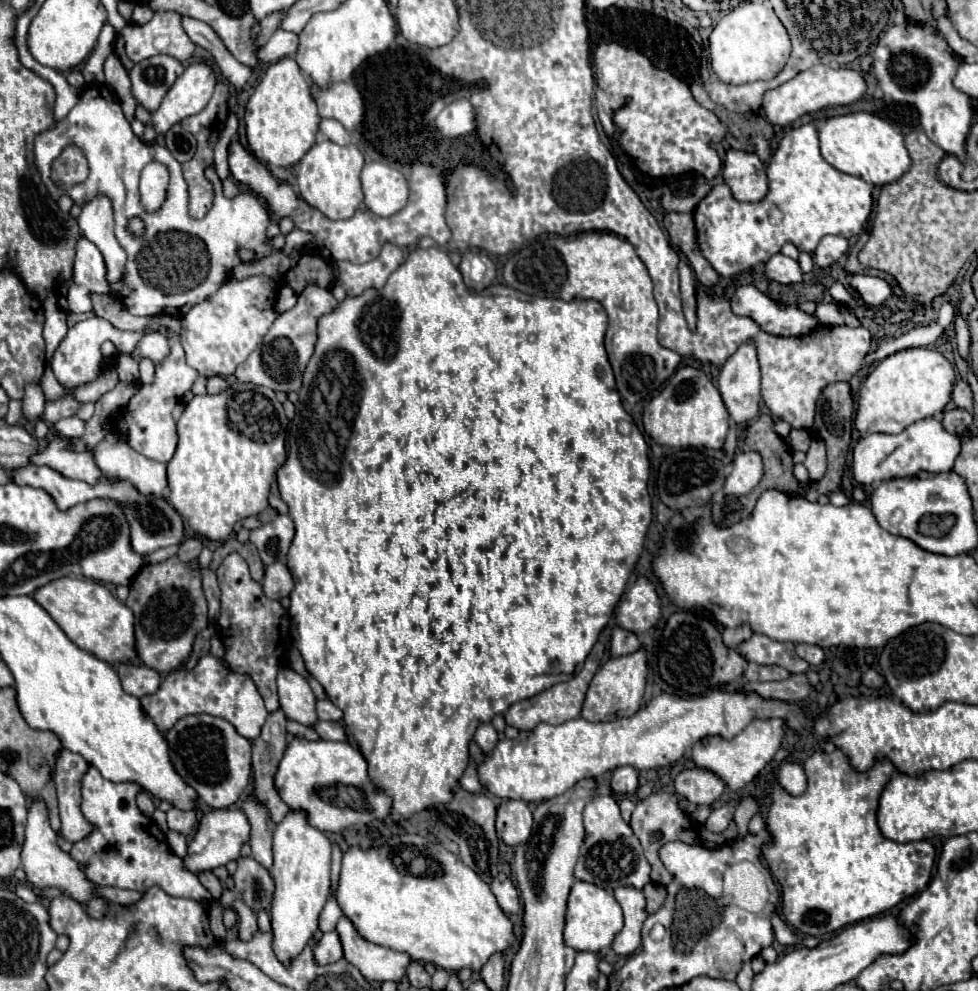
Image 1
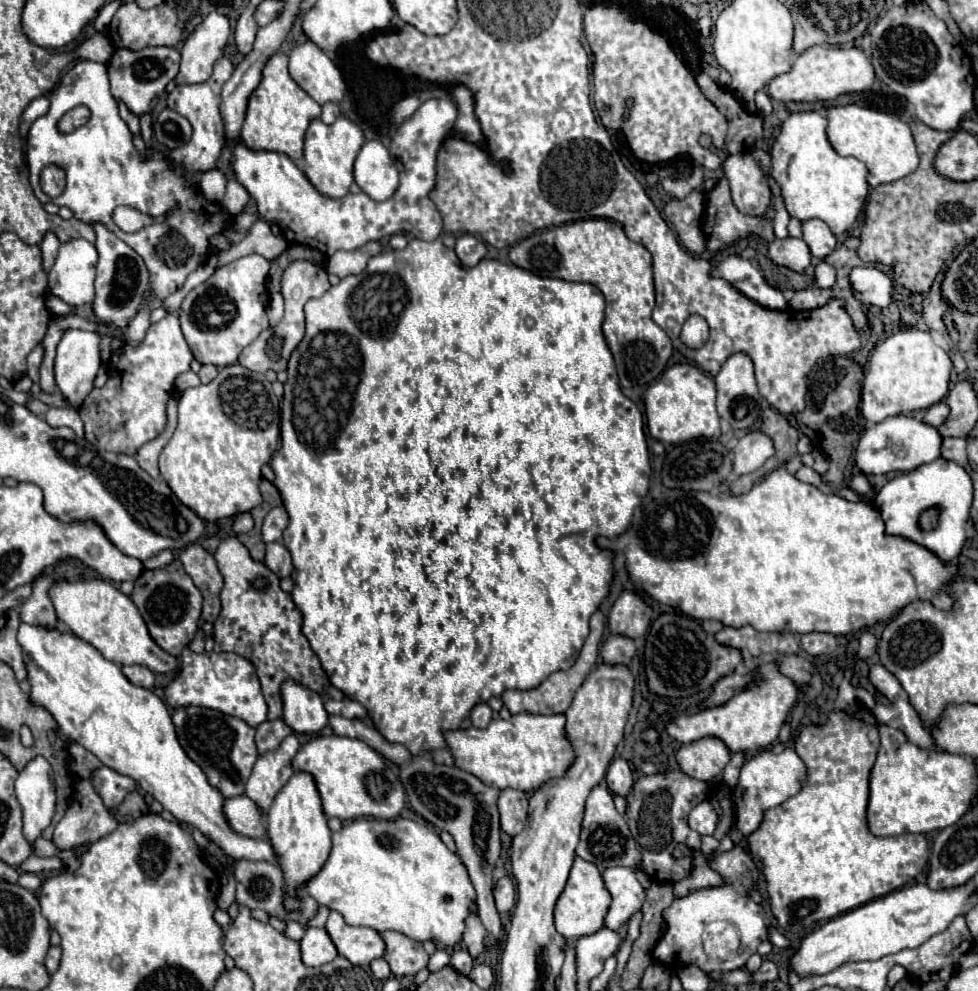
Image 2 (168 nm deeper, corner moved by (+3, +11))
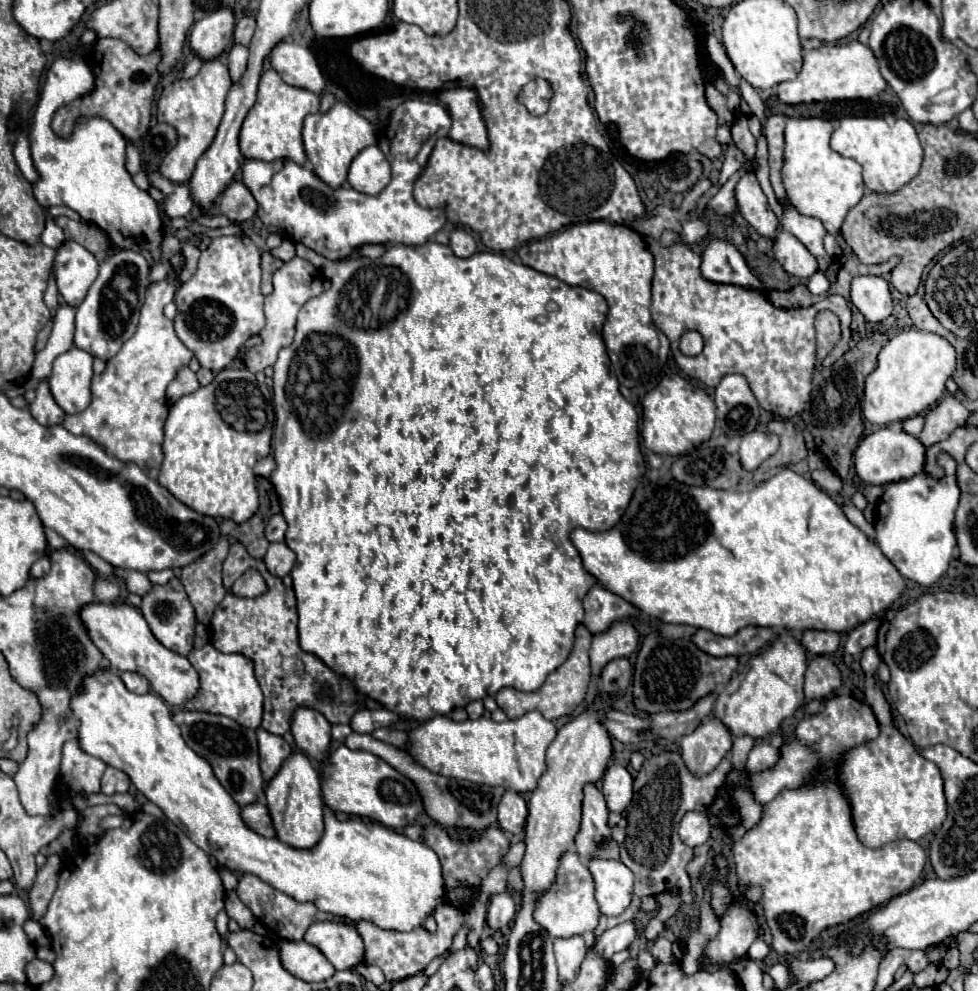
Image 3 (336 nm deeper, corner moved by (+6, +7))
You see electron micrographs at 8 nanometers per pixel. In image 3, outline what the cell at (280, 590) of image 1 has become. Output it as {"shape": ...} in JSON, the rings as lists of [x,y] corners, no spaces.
{"shape":[[[284,542],[270,544],[270,548],[264,556],[264,564],[268,566],[268,572],[274,576],[280,576],[280,578],[292,570],[294,562],[296,562],[296,554]]]}

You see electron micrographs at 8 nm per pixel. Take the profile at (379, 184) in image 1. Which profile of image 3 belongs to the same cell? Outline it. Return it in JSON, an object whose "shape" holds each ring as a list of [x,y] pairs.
{"shape":[[[368,146],[358,152],[348,170],[350,186],[362,194],[380,194],[390,180],[390,162],[378,146]]]}

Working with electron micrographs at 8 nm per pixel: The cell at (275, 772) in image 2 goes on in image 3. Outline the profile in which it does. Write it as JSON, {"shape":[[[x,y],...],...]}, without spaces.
{"shape":[[[258,728],[256,732],[258,732],[258,744],[260,744],[260,770],[262,770],[264,782],[270,782],[278,774],[286,758],[292,756],[292,748],[282,736],[270,734],[262,728]]]}

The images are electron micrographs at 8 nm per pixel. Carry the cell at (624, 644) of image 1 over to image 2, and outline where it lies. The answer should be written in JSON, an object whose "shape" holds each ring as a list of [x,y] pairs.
{"shape":[[[609,636],[601,650],[601,658],[609,666],[631,664],[633,656],[635,656],[635,642],[623,636]]]}

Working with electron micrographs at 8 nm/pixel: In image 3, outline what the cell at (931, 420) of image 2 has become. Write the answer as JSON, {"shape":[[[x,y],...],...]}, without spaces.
{"shape":[[[922,414],[904,420],[904,430],[906,430],[908,434],[912,434],[912,436],[918,436],[922,428],[924,428],[924,416],[922,416]]]}

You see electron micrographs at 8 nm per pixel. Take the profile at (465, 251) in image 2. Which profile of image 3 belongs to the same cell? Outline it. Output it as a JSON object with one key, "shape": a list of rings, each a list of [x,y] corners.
{"shape":[[[456,228],[450,232],[450,248],[458,258],[470,258],[476,252],[476,242],[466,230]]]}

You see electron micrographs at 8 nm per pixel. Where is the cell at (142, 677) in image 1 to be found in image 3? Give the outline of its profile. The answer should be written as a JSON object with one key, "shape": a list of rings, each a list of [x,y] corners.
{"shape":[[[122,672],[120,678],[122,678],[122,682],[126,684],[126,688],[132,690],[134,694],[146,694],[146,692],[150,690],[148,680],[146,680],[144,676],[136,674],[136,672]]]}

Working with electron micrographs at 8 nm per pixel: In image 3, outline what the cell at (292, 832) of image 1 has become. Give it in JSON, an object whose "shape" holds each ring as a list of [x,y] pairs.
{"shape":[[[292,754],[280,772],[266,786],[268,812],[276,830],[276,838],[288,846],[312,848],[324,834],[324,802],[320,792],[320,776],[304,754]]]}

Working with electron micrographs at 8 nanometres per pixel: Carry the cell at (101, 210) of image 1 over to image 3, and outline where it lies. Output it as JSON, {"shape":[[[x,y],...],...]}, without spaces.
{"shape":[[[116,250],[100,262],[98,278],[90,286],[84,302],[76,308],[74,346],[90,352],[96,358],[112,358],[120,346],[136,332],[140,308],[144,306],[150,266],[142,254],[134,250]]]}

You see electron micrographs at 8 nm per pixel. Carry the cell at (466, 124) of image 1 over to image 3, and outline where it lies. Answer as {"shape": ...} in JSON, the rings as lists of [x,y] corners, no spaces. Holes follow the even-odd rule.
{"shape":[[[408,100],[402,102],[396,110],[390,112],[390,120],[388,126],[384,130],[384,134],[380,136],[380,148],[386,154],[388,162],[392,164],[392,182],[384,188],[382,194],[378,196],[366,196],[356,192],[354,188],[330,188],[326,186],[312,170],[294,164],[292,160],[272,160],[272,162],[262,162],[262,160],[244,160],[242,164],[242,182],[244,186],[248,186],[248,190],[252,192],[252,196],[258,202],[258,218],[264,226],[272,226],[282,230],[284,234],[288,234],[294,242],[300,242],[308,248],[312,248],[314,252],[318,252],[320,256],[328,258],[328,260],[344,260],[348,258],[356,248],[364,246],[364,244],[386,244],[386,246],[394,246],[394,244],[410,244],[410,246],[420,246],[424,242],[428,242],[430,236],[434,236],[438,230],[442,230],[446,226],[446,214],[442,208],[422,208],[414,202],[412,196],[412,188],[416,178],[422,174],[424,170],[424,148],[426,142],[432,142],[436,138],[442,138],[448,134],[452,120],[448,110],[442,104],[434,104],[434,102],[420,102],[420,100]],[[282,174],[282,188],[274,188],[274,182],[278,182]]]}

